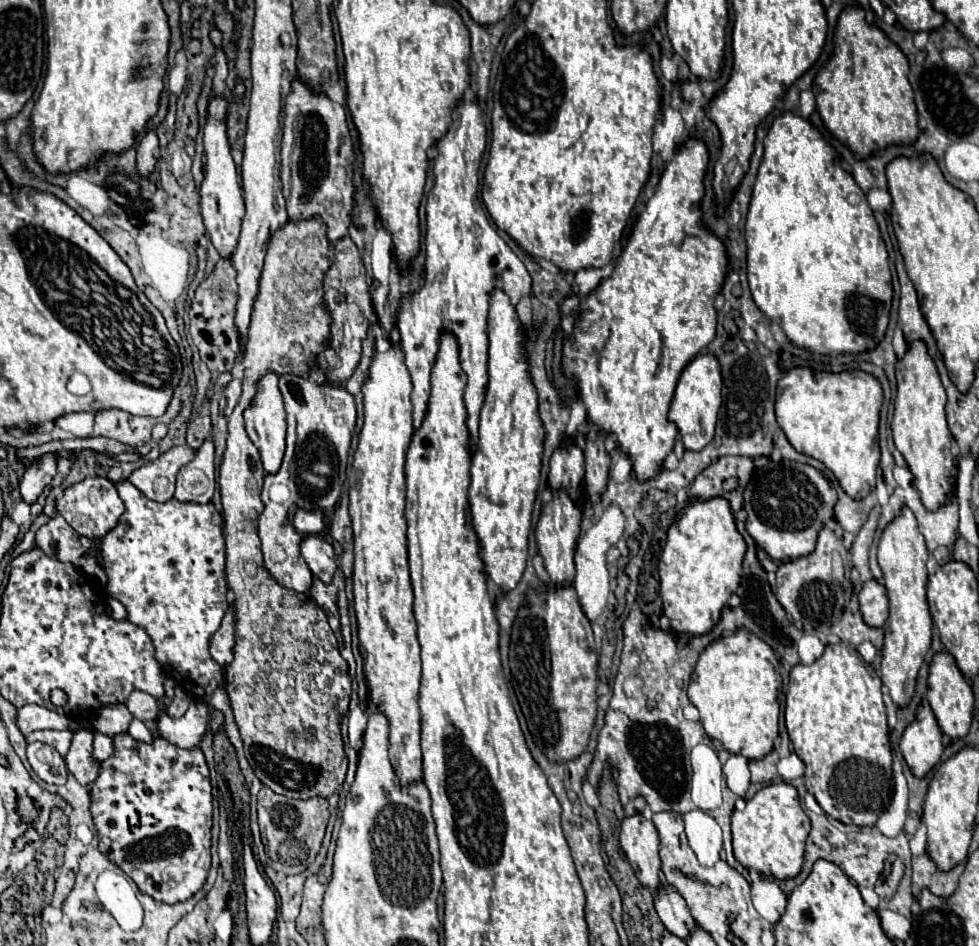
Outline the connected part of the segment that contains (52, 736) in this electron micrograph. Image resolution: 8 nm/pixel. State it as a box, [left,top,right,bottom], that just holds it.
[26,730,72,758]

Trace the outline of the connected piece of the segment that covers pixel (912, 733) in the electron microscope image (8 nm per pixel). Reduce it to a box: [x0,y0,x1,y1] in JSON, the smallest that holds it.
[900,706,944,778]

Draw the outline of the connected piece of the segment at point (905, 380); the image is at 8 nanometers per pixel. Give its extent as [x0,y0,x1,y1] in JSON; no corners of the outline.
[892,342,954,510]

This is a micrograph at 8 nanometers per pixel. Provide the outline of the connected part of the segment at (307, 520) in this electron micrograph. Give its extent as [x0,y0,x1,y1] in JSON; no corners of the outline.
[294,510,324,534]

